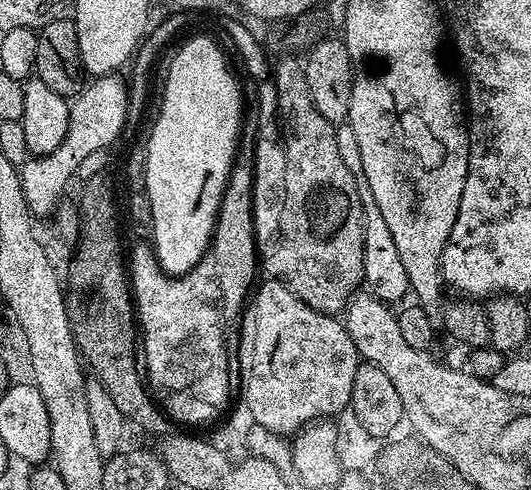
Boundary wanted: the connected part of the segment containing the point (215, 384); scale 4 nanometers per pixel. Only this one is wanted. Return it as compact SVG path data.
M243 126L241 128L238 146L234 153L234 162L230 169L230 178L227 179L226 187L222 190L222 200L218 206L218 220L214 223L214 234L211 238L210 246L202 254L201 261L188 273L184 273L183 275L167 275L163 271L162 266L158 264L157 255L128 255L128 261L134 265L134 269L128 273L128 278L132 288L134 306L136 308L136 319L140 324L140 339L141 342L142 339L146 342L146 351L144 347L145 374L148 375L154 371L154 379L158 379L158 383L166 383L166 387L182 387L182 391L194 391L194 395L202 395L202 399L206 399L206 403L223 403L226 408L229 408L232 403L230 390L233 387L235 390L236 387L236 348L240 334L240 316L244 310L244 304L247 302L248 296L251 294L252 288L256 283L254 271L256 275L260 267L257 241L254 237L253 209L253 189L256 186L256 180L254 180L254 135L256 139L256 131L253 126L251 127Z

